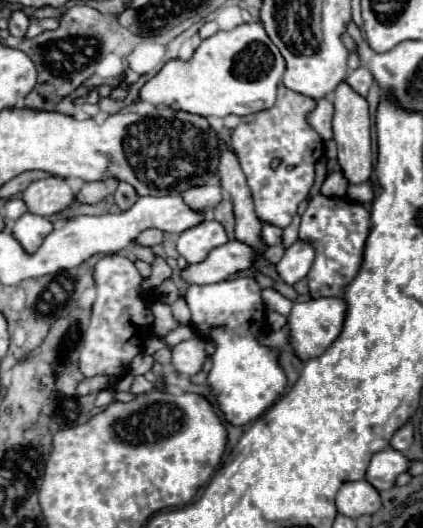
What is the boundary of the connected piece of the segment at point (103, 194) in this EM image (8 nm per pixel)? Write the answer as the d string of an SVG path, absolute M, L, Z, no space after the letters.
M101 180L101 182L85 182L83 188L77 192L77 200L83 204L97 204L101 200L105 200L109 194L113 194L117 190L117 180Z

